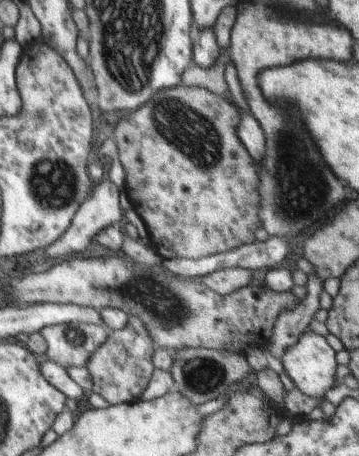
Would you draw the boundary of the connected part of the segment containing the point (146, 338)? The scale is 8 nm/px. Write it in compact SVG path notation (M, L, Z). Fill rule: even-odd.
M138 315L129 317L128 325L123 330L111 330L106 343L92 355L87 368L93 377L93 392L99 394L110 406L123 403L134 403L142 399L146 387L152 381L156 368L152 363L152 356L157 344L148 325L144 325Z

